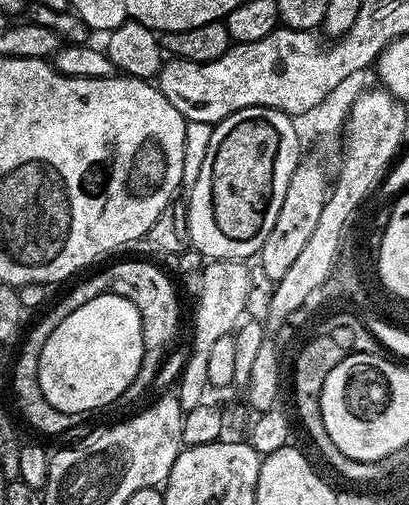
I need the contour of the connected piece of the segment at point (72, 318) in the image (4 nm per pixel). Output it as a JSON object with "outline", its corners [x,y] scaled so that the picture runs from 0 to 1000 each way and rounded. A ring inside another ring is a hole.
{"outline":[[[249,580],[218,600],[188,608],[178,624],[159,624],[139,648],[130,648],[130,663],[110,671],[110,687],[100,687],[100,711],[90,719],[90,750],[100,754],[100,776],[139,814],[218,822],[230,810],[252,810],[259,802],[284,800],[311,766],[325,758],[352,725],[350,650],[345,624],[315,592],[284,580]]]}

